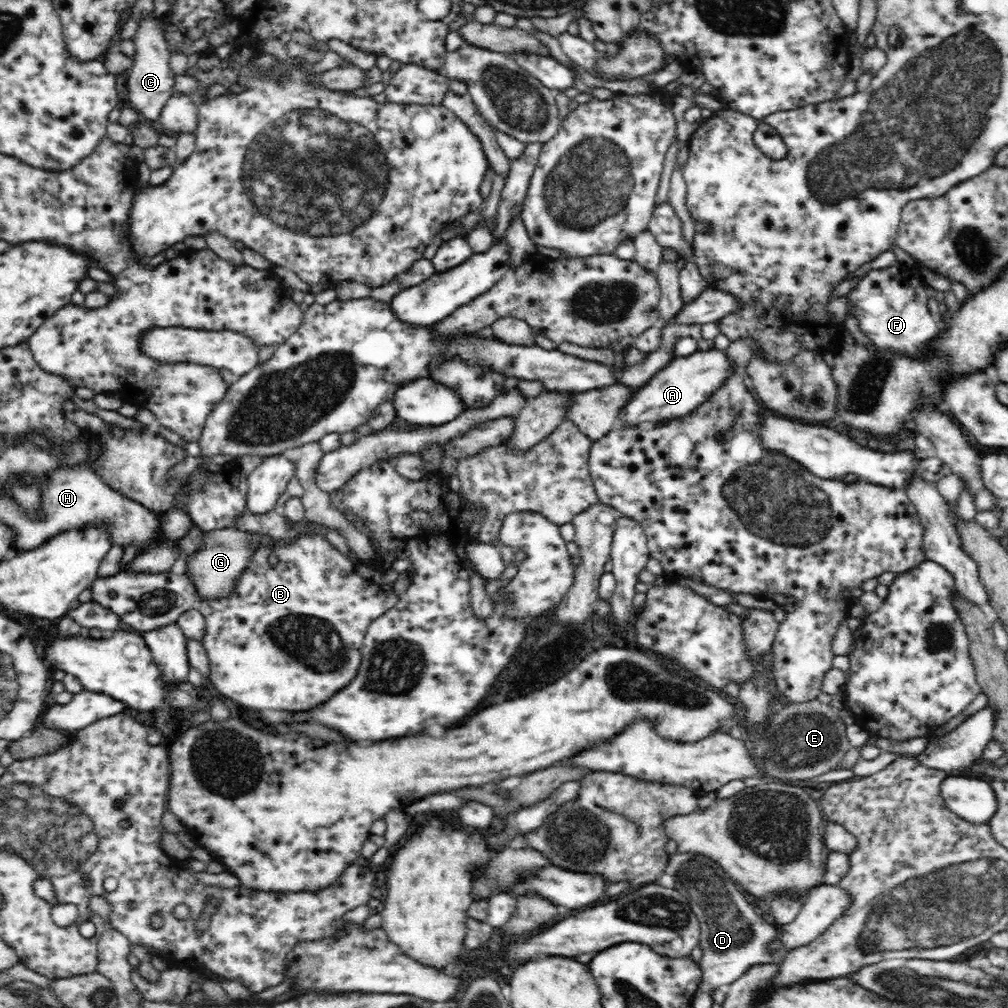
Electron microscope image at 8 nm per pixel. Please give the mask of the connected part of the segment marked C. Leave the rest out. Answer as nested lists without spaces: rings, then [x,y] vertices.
[[[154,14],[145,16],[140,21],[136,34],[133,37],[135,54],[133,65],[127,79],[128,99],[131,106],[142,114],[148,122],[157,125],[160,112],[166,100],[172,96],[175,75],[170,69],[170,52],[165,36],[162,33],[164,21]]]

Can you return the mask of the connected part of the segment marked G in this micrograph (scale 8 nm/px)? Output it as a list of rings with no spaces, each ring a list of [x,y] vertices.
[[[236,527],[203,531],[203,547],[188,555],[185,562],[185,574],[191,580],[199,600],[230,596],[234,582],[239,580],[240,574],[252,559],[252,554],[257,551],[258,542],[260,542],[258,533],[246,533]]]

